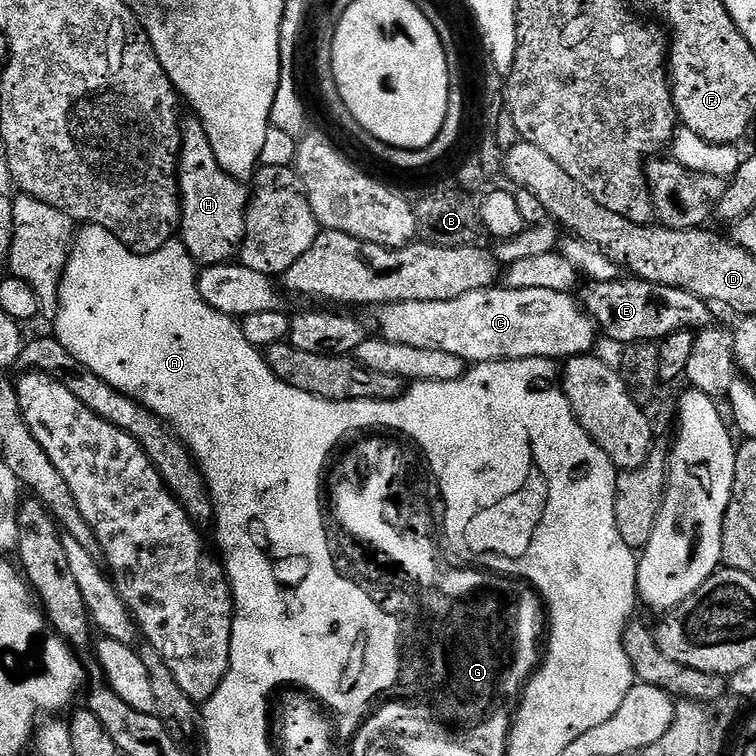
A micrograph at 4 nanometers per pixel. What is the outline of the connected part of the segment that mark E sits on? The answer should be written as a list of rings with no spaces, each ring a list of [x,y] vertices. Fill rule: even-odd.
[[[619,278],[606,282],[588,280],[579,289],[578,300],[589,318],[596,323],[597,329],[603,335],[605,332],[617,346],[663,342],[675,332],[703,330],[713,323],[713,309],[709,301],[701,296],[674,286],[651,284],[635,278]]]

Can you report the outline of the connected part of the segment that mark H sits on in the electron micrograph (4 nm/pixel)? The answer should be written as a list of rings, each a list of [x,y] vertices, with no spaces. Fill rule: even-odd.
[[[184,118],[180,122],[180,166],[178,169],[180,185],[180,226],[178,239],[186,246],[197,265],[226,264],[237,259],[244,241],[246,230],[246,210],[248,209],[249,189],[239,180],[235,180],[222,166],[218,166],[218,158],[214,158],[214,150],[210,150],[210,138],[206,138],[206,130],[202,122],[195,118]]]

